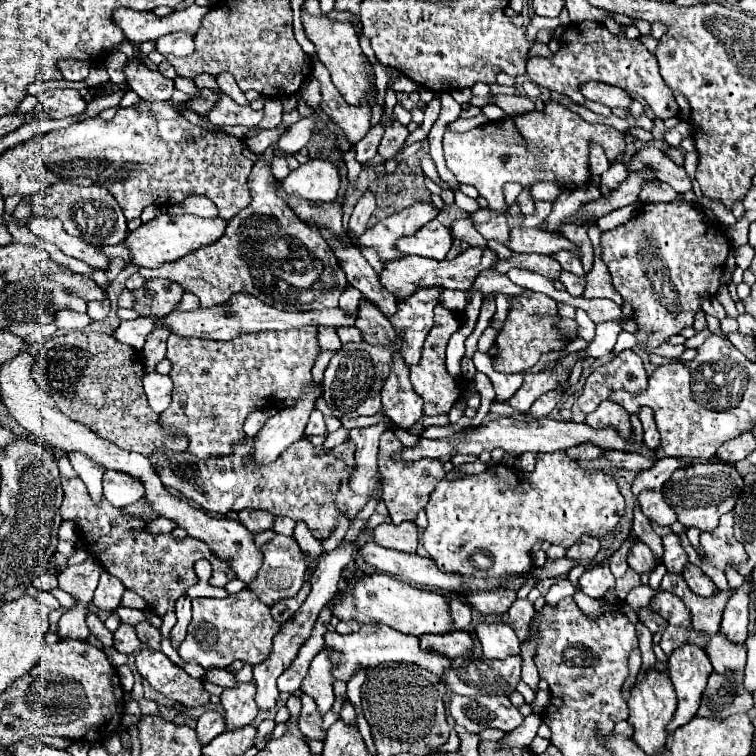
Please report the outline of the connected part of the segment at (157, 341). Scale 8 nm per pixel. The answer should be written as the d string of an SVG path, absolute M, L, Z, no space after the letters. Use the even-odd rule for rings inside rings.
M155 327L149 335L149 339L145 339L145 347L143 347L143 353L145 353L145 373L151 373L155 371L155 365L165 357L165 341L169 337L169 329L165 327Z

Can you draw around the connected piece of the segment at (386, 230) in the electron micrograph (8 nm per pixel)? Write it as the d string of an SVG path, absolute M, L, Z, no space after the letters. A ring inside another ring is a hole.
M417 201L411 207L405 207L399 213L393 213L391 217L379 221L375 227L367 229L359 237L359 243L361 243L361 247L375 249L383 263L389 259L397 259L401 255L397 255L397 251L393 251L393 243L401 235L413 235L413 231L419 231L425 223L433 221L437 217L437 213L439 213L439 209L435 205Z

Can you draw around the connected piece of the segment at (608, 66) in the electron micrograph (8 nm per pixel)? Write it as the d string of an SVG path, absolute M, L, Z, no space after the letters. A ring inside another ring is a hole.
M583 21L583 23L569 25L561 37L561 49L551 57L539 57L539 55L531 57L527 61L527 75L535 85L541 85L549 91L561 93L561 95L569 97L571 101L585 105L593 113L599 113L605 117L611 115L611 109L603 107L601 103L587 101L579 91L581 83L603 81L603 83L621 87L633 95L639 95L647 101L647 105L653 109L655 117L659 117L659 119L675 117L679 111L673 93L669 91L669 87L665 85L665 81L659 73L655 55L649 53L641 41L623 37L623 31L621 31L621 35L613 37L603 23L595 23L595 21Z

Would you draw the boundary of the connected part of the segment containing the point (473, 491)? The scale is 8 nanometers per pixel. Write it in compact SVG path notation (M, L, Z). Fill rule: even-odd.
M555 451L537 455L533 473L493 465L481 475L463 477L459 481L443 479L431 493L425 509L429 525L423 531L423 547L441 571L473 577L525 577L533 567L531 548L535 541L545 539L553 545L571 547L581 535L601 539L623 517L625 501L609 471L585 471L579 463L569 459L565 451Z

